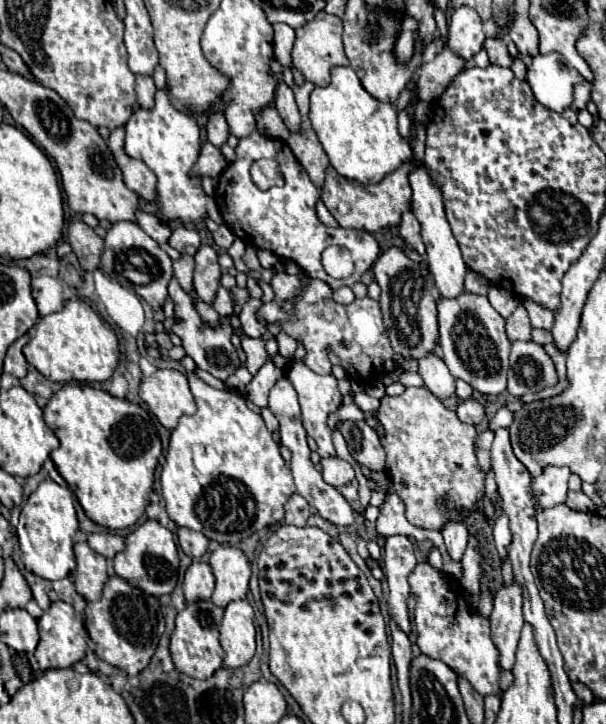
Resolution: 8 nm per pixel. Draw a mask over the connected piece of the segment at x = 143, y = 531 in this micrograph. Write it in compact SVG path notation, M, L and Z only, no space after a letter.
M146 520L144 524L140 524L132 534L128 534L126 550L114 556L114 572L144 594L170 594L178 580L178 550L172 532L154 520Z

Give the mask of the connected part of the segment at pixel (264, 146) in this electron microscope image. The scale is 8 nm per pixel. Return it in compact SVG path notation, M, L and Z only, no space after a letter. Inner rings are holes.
M252 132L250 136L240 140L240 144L236 146L236 160L220 174L218 188L216 188L216 202L220 206L224 224L230 226L230 230L234 230L234 234L240 240L250 242L250 246L258 250L270 250L280 258L288 258L296 262L310 278L324 280L332 290L336 290L338 286L352 286L378 258L380 254L378 242L368 232L362 232L362 230L346 230L346 228L340 230L340 228L324 226L316 216L318 198L320 198L320 188L316 188L310 182L306 170L292 154L288 144L276 138L268 138L260 132ZM262 158L278 162L278 172L284 178L284 186L270 188L264 192L252 182L250 166ZM332 244L344 246L352 254L354 272L344 280L336 280L328 276L322 268L320 256Z

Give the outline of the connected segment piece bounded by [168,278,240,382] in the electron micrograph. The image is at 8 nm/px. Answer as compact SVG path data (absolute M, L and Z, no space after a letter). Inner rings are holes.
M176 278L170 280L168 294L170 294L170 298L172 298L174 304L176 304L176 308L174 308L174 310L176 310L176 318L182 320L182 322L176 324L172 330L174 330L176 336L180 336L186 354L196 362L198 368L202 368L202 370L210 372L214 378L226 382L226 378L232 376L232 374L240 368L238 354L236 354L234 346L230 344L230 336L232 336L233 330L228 326L228 318L222 318L222 326L220 326L220 328L206 328L206 326L202 326L200 314L196 312L194 304L192 304L192 298L180 288L180 284L178 284Z

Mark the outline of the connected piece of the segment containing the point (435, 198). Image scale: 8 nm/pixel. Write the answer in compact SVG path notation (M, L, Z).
M418 166L412 170L410 174L410 186L414 190L414 198L412 198L412 212L418 218L420 226L422 226L422 238L426 244L426 260L430 266L430 274L434 278L434 286L438 288L440 296L444 298L458 298L458 294L464 292L464 276L468 272L458 242L448 226L446 220L446 212L444 212L444 204L442 204L442 194L440 188L436 186L436 182L430 178L428 170L424 166Z

